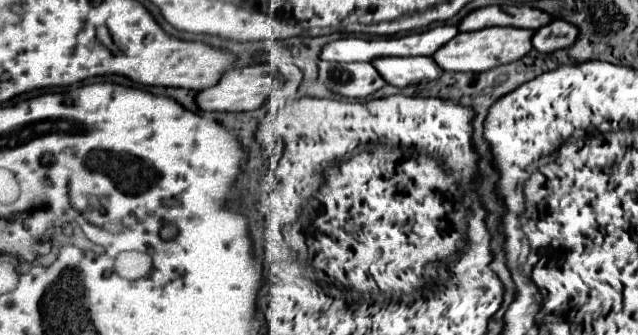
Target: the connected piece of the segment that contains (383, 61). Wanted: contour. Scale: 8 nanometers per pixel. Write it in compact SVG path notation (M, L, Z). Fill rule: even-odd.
M415 56L415 58L377 58L373 62L373 68L385 78L387 84L405 88L405 86L417 86L431 82L439 78L443 72L435 64L433 58Z

